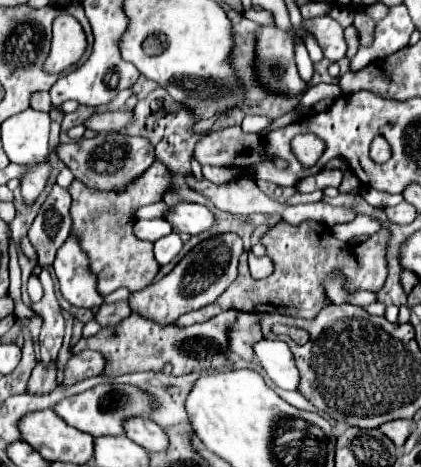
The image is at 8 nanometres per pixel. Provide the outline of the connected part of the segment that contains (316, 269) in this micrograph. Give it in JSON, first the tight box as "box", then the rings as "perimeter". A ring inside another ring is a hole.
{"box":[176,220,388,326],"perimeter":[[[282,220],[272,230],[268,230],[262,238],[262,244],[266,246],[268,256],[272,258],[276,268],[272,276],[264,280],[254,280],[248,268],[238,268],[238,278],[216,302],[204,306],[202,310],[184,314],[176,324],[178,326],[200,324],[230,308],[240,312],[268,312],[268,314],[282,314],[282,316],[312,320],[322,308],[332,304],[322,284],[324,278],[328,278],[332,272],[344,278],[344,288],[348,292],[358,292],[358,290],[378,292],[384,286],[386,240],[388,240],[388,232],[380,230],[372,234],[366,242],[356,244],[356,248],[352,248],[348,242],[340,242],[338,238],[334,238],[332,230],[320,222],[306,220],[300,226],[290,226],[288,222]]]}

